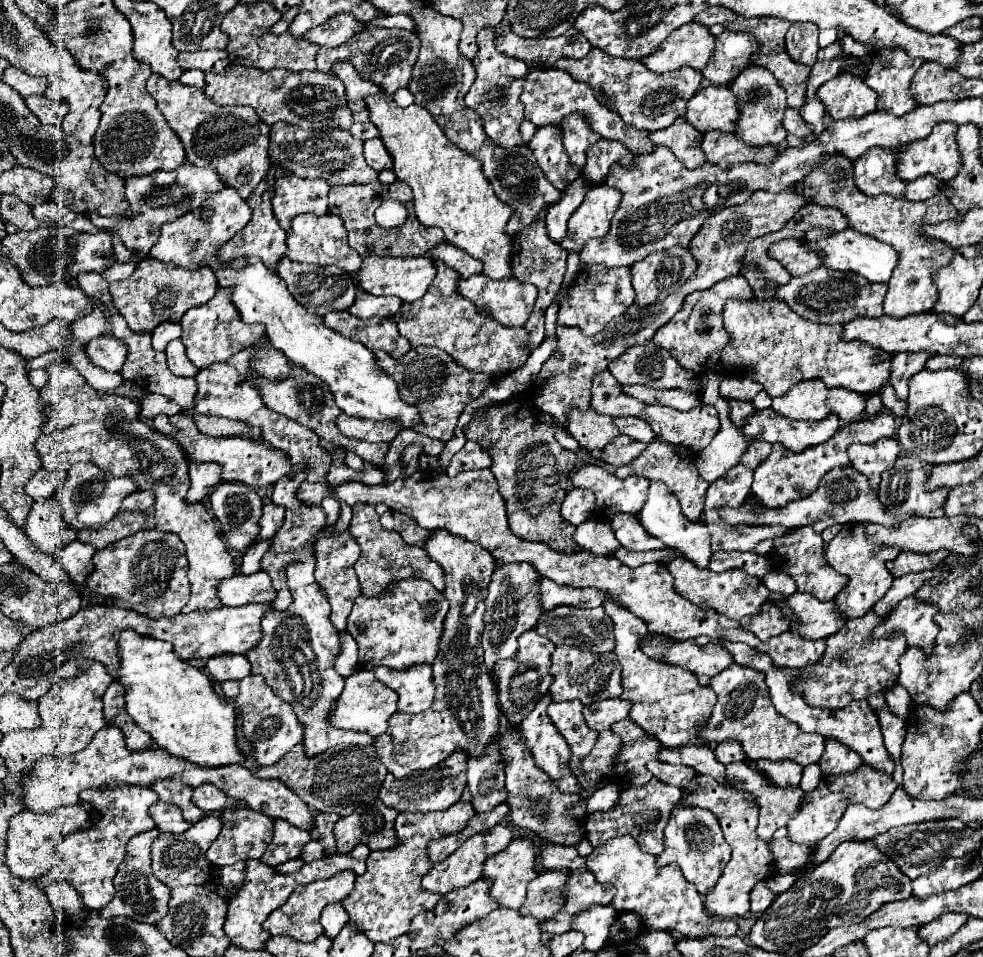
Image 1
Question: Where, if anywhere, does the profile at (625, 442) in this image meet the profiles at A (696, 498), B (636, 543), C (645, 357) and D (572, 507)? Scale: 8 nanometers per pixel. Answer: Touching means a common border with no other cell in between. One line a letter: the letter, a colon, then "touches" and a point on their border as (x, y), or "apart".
A: touches (635, 458)
B: apart
C: apart
D: apart

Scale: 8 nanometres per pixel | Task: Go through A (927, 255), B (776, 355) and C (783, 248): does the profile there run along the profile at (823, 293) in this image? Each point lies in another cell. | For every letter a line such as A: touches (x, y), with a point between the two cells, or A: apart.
A: touches (884, 298)
B: touches (804, 317)
C: touches (806, 273)

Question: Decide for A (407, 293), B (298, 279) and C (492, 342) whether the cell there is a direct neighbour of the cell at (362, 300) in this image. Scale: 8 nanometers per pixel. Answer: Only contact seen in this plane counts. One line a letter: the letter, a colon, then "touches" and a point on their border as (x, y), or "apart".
A: touches (382, 295)
B: touches (353, 300)
C: touches (399, 310)

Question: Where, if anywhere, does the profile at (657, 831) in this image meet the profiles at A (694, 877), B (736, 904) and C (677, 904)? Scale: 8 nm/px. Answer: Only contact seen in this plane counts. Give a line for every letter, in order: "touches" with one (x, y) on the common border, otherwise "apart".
A: touches (664, 829)
B: touches (679, 797)
C: touches (635, 841)

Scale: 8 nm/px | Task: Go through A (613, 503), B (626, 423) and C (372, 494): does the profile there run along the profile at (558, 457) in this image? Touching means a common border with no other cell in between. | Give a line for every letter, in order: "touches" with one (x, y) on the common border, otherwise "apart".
A: touches (568, 476)
B: apart
C: touches (509, 522)

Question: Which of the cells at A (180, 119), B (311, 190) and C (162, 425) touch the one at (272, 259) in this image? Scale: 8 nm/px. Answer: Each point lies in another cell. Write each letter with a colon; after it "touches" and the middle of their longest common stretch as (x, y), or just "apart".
A: touches (254, 189)
B: touches (275, 214)
C: apart

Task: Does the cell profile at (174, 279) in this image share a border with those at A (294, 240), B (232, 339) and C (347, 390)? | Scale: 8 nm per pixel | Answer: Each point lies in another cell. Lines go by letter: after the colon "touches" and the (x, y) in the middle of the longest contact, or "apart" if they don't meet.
A: apart
B: touches (198, 305)
C: touches (213, 273)

